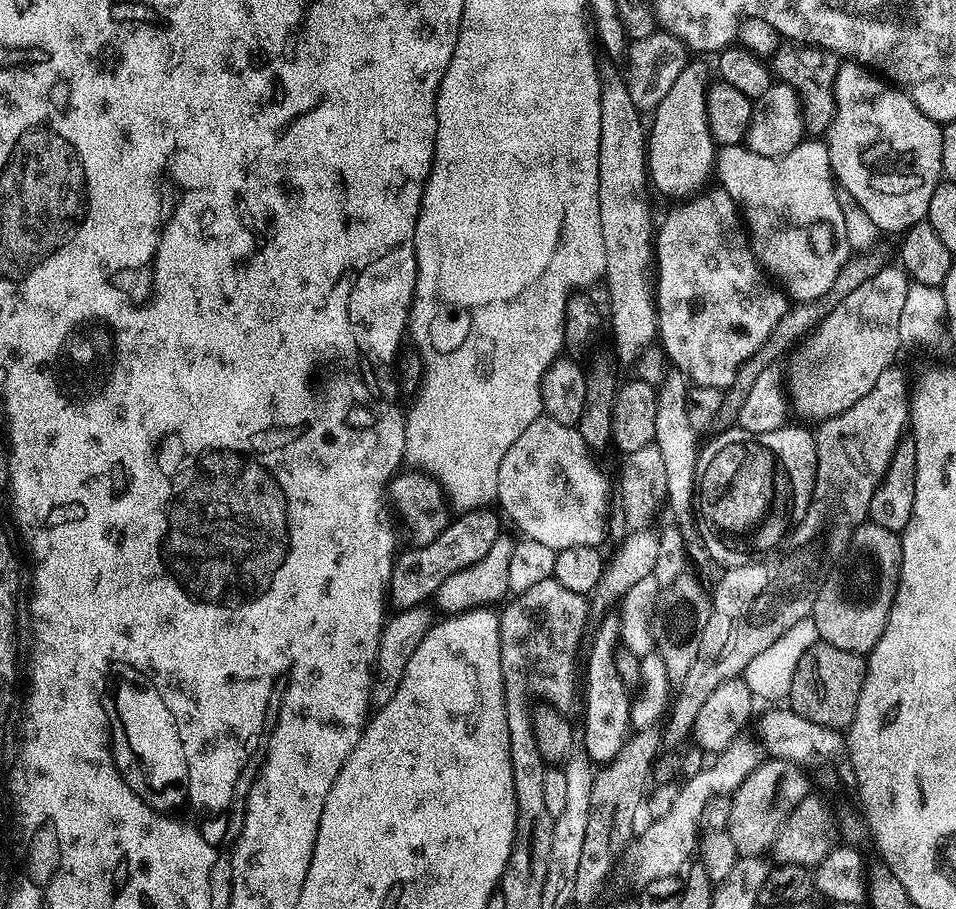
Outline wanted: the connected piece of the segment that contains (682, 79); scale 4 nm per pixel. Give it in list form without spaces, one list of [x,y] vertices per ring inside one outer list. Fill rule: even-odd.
[[[692,58],[689,59],[688,64],[682,70],[682,74],[678,74],[678,78],[674,81],[674,86],[670,86],[669,92],[666,94],[666,98],[662,98],[662,102],[658,102],[658,106],[656,107],[654,115],[650,120],[650,131],[647,133],[646,139],[648,142],[648,175],[650,177],[650,184],[653,189],[656,188],[660,192],[688,192],[684,194],[693,193],[696,189],[699,189],[704,183],[708,176],[709,178],[713,175],[714,165],[716,162],[716,150],[717,144],[712,140],[712,135],[710,134],[710,126],[706,122],[706,94],[708,93],[708,86],[710,83],[710,77],[708,77],[708,72],[710,76],[710,68],[703,64],[703,59],[700,58]]]

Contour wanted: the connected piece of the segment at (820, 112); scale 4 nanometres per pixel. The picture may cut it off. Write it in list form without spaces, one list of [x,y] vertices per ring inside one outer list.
[[[784,42],[772,53],[770,67],[775,79],[789,84],[800,99],[800,116],[804,119],[804,130],[809,137],[820,138],[827,133],[834,116],[834,78],[842,71],[841,57],[835,52],[826,52],[819,46],[799,42]]]

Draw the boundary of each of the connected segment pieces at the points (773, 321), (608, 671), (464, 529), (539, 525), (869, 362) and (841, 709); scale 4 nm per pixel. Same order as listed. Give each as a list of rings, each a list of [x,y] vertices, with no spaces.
[[[723,190],[716,192],[704,192],[693,195],[685,204],[676,204],[664,216],[664,225],[659,225],[654,236],[654,295],[656,297],[656,322],[658,325],[658,344],[664,349],[664,354],[675,367],[683,370],[693,385],[701,384],[721,390],[728,389],[734,382],[736,371],[739,370],[744,361],[752,357],[766,342],[778,326],[782,314],[786,314],[790,307],[790,300],[787,295],[775,283],[770,282],[769,277],[762,271],[761,265],[752,252],[752,246],[748,239],[746,225],[742,219],[742,213],[736,207],[736,203],[730,198],[730,194]]]
[[[616,614],[603,615],[599,620],[600,629],[592,640],[592,649],[588,652],[588,669],[582,672],[582,700],[584,696],[584,744],[582,750],[591,758],[593,765],[603,766],[610,763],[622,750],[625,740],[630,735],[630,710],[632,696],[630,690],[618,675],[618,666],[614,666],[614,650],[620,644],[620,618]]]
[[[487,507],[476,508],[473,512],[461,512],[449,522],[446,530],[442,530],[442,534],[438,534],[438,538],[434,538],[434,542],[421,548],[409,547],[409,552],[401,551],[395,557],[392,576],[388,580],[386,596],[391,607],[399,610],[423,605],[435,597],[438,586],[442,586],[450,574],[458,574],[458,570],[474,566],[474,562],[482,562],[490,546],[494,546],[494,542],[502,535],[501,517],[492,511],[491,507]]]
[[[547,414],[541,415],[522,430],[518,442],[506,450],[502,466],[498,466],[499,511],[505,517],[508,515],[527,539],[542,542],[542,546],[550,546],[556,553],[570,546],[603,545],[604,531],[608,528],[608,480],[591,455],[595,456],[577,428],[552,420]]]
[[[885,266],[878,274],[874,274],[874,278],[866,278],[858,290],[846,294],[846,298],[842,298],[842,302],[830,310],[827,318],[787,354],[788,365],[783,365],[782,383],[786,389],[786,399],[795,415],[797,412],[802,419],[813,422],[829,420],[850,410],[858,398],[866,398],[866,394],[874,390],[874,382],[878,382],[886,369],[897,363],[896,351],[902,348],[898,318],[902,318],[902,305],[906,303],[909,283],[908,274],[903,268]]]
[[[818,642],[802,654],[794,683],[790,685],[787,703],[802,718],[823,728],[846,730],[858,710],[858,694],[862,694],[866,660],[859,652],[838,650],[838,646]]]

